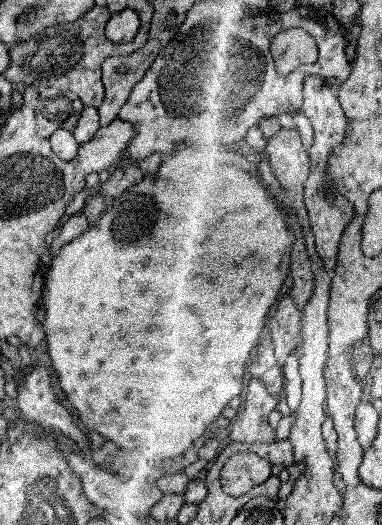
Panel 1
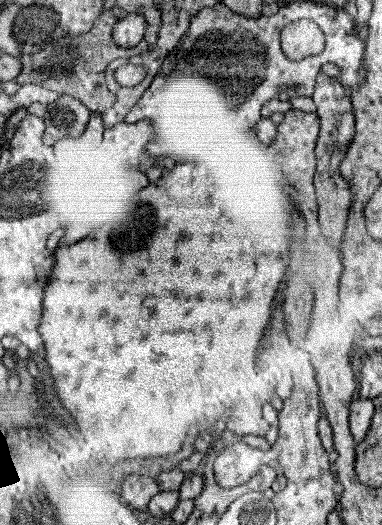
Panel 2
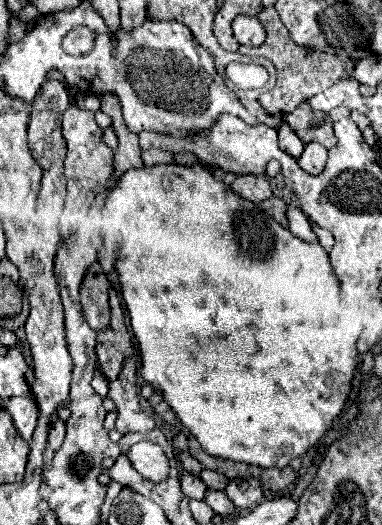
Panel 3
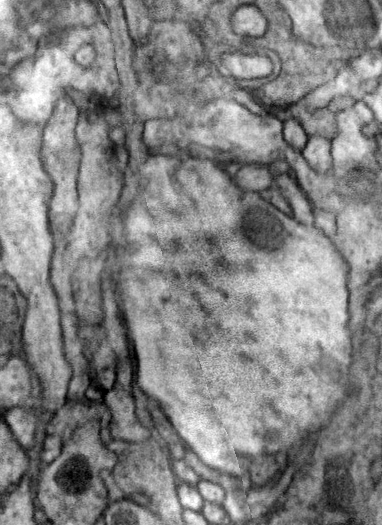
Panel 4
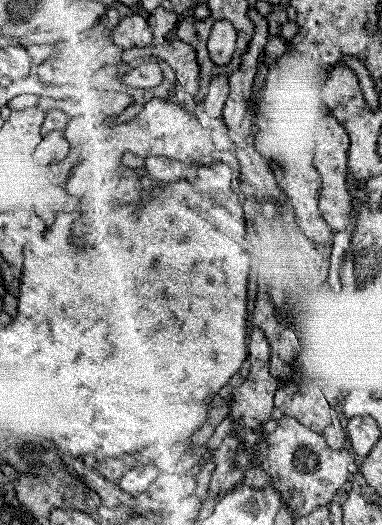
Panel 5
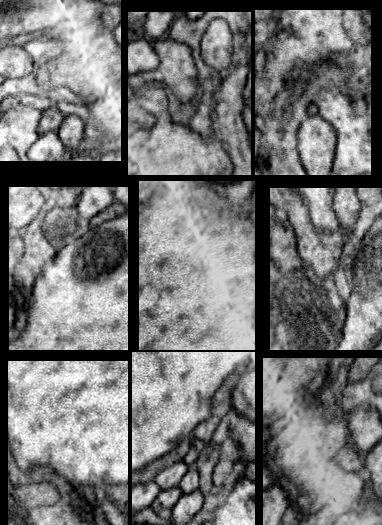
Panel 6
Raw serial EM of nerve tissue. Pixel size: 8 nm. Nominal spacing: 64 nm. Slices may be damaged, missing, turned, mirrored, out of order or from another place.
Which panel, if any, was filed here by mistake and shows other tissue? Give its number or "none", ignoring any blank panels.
none

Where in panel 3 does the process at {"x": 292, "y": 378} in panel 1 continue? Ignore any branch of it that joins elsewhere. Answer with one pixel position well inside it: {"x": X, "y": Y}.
{"x": 100, "y": 384}

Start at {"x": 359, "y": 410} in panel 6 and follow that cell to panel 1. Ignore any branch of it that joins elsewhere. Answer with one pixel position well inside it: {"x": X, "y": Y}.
{"x": 365, "y": 419}

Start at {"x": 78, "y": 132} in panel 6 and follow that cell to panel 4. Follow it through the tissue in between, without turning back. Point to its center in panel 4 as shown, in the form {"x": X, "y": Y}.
{"x": 293, "y": 135}

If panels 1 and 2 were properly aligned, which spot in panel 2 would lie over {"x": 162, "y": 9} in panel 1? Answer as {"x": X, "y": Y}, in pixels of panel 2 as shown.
{"x": 166, "y": 15}

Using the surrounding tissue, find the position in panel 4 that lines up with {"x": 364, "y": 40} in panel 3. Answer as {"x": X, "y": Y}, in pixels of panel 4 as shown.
{"x": 368, "y": 30}

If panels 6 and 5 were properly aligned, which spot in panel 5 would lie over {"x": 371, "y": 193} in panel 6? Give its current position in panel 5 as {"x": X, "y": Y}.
{"x": 359, "y": 193}

